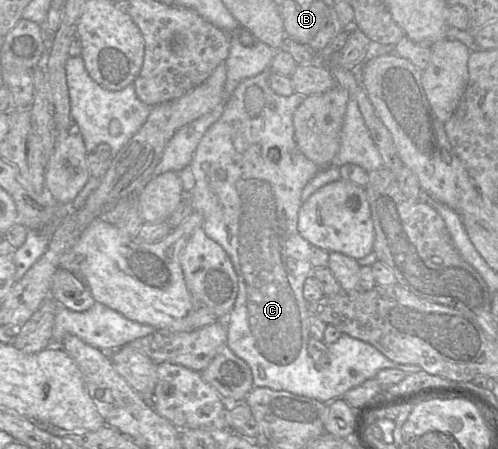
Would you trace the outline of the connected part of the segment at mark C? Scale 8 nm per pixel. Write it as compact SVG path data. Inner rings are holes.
M268 67L254 77L243 79L226 103L221 117L201 138L190 164L195 178L194 188L189 194L190 204L202 215L205 234L224 249L236 271L238 295L226 318L226 343L250 366L253 386L289 391L329 404L364 381L375 378L383 369L398 369L407 374L423 369L417 365L395 363L370 343L344 333L336 342L328 344L327 365L321 369L315 367L308 353L309 302L303 296L304 281L314 270L309 261L312 245L299 234L297 223L302 205L301 193L321 169L300 152L294 139L293 114L307 96L297 92L290 96L276 94L269 84L272 72ZM251 86L260 87L264 94L264 107L255 117L248 115L244 105L245 93ZM219 169L227 172L225 180L218 179Z

